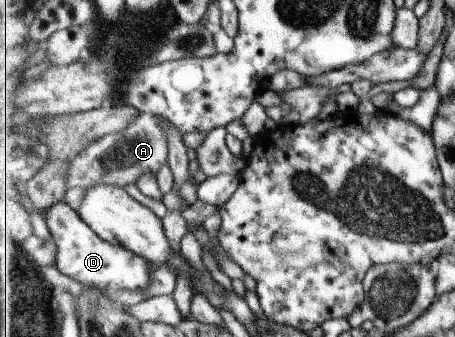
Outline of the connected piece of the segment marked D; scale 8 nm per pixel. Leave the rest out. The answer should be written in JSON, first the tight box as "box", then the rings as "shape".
{"box":[43,201,154,293],"shape":[[[59,201],[51,206],[43,215],[51,235],[58,243],[56,267],[65,275],[80,282],[83,286],[99,288],[103,293],[117,293],[117,290],[129,289],[139,291],[145,289],[151,281],[150,273],[154,267],[131,250],[116,246],[107,240],[101,239],[94,228],[82,218],[77,209]]]}

